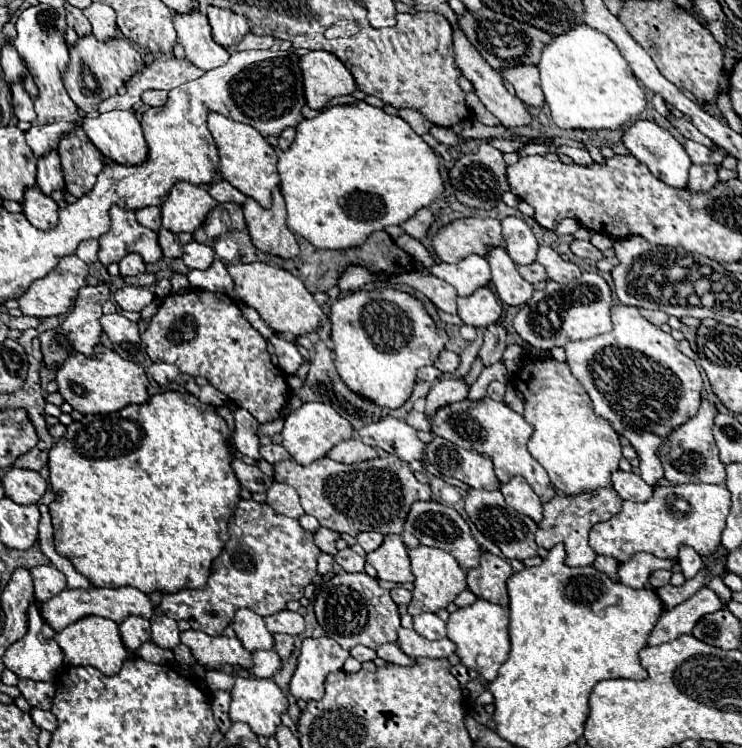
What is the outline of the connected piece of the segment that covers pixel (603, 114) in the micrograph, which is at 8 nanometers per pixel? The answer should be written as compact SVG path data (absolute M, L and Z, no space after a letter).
M587 24L573 26L569 32L555 36L541 52L539 62L541 88L545 102L551 110L551 118L565 130L601 130L621 128L629 120L637 118L647 102L645 94L633 76L627 60L617 46L595 28Z

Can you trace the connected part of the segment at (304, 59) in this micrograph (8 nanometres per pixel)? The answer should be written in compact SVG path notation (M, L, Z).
M311 50L299 58L307 106L321 110L331 98L351 94L355 80L345 64L325 50Z

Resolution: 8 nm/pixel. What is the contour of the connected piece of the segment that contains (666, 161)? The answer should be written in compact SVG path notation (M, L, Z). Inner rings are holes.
M637 120L635 124L631 124L625 132L621 142L625 144L625 148L639 160L643 162L657 178L661 178L665 184L675 186L675 188L683 188L687 186L687 174L689 174L689 166L691 166L691 158L685 152L685 148L659 124L649 122L649 120Z

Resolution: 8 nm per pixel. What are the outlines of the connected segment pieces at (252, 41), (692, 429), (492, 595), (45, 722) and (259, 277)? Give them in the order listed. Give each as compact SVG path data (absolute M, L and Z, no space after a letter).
M247 34L239 44L231 46L233 52L241 52L241 50L267 50L275 44L275 38L271 36L255 36L255 34Z
M703 398L701 408L697 416L681 424L677 430L669 432L665 442L665 478L673 484L685 484L685 482L707 482L707 484L723 484L725 482L725 466L719 460L719 452L711 434L713 418L717 416L715 402Z
M483 550L481 564L477 568L467 570L467 586L477 598L507 606L507 580L511 574L513 568L507 560Z
M33 708L33 710L31 710L31 718L33 718L33 722L35 722L41 730L49 730L49 732L53 732L53 730L57 728L57 718L55 718L53 712L49 712L49 710Z
M251 262L251 264L229 264L227 266L231 278L235 280L233 296L237 300L243 300L247 306L255 308L259 316L277 332L291 332L295 336L309 334L319 326L319 320L323 316L321 306L315 302L313 294L305 288L305 284L293 276L289 270L275 268L263 262Z

